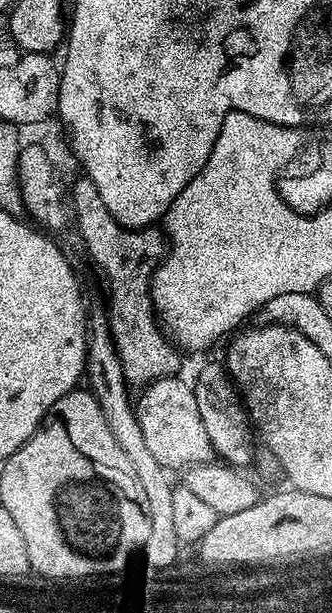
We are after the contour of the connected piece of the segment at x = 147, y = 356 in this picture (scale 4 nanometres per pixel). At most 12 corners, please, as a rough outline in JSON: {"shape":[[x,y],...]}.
{"shape":[[88,179],[72,220],[106,279],[104,307],[127,381],[183,371],[150,279],[168,251],[158,226],[120,226]]}

